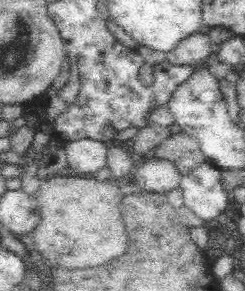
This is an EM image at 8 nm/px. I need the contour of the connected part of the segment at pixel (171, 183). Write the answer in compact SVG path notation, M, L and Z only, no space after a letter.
M157 157L135 167L132 177L138 191L165 195L180 188L182 181L173 163Z

